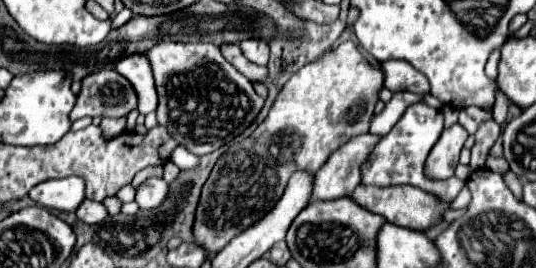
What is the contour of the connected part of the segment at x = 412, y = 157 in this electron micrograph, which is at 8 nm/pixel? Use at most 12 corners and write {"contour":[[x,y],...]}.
{"contour":[[427,103],[407,109],[361,167],[363,185],[413,185],[451,203],[465,183],[423,173],[443,131]]}

